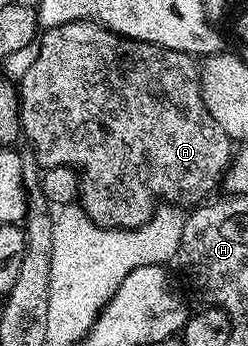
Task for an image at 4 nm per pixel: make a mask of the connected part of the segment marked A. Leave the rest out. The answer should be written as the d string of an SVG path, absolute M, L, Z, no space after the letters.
M72 20L68 24L49 27L41 35L37 50L38 55L31 60L30 67L22 74L22 83L19 81L16 86L20 130L24 138L30 141L27 142L29 149L36 152L39 167L72 166L77 170L80 179L80 205L95 226L106 226L109 230L134 230L143 226L160 204L198 204L209 199L213 195L210 193L223 185L223 178L232 159L232 139L226 135L224 128L220 128L220 124L216 124L216 120L212 120L212 112L208 112L204 104L200 66L195 55L124 38L92 20Z

